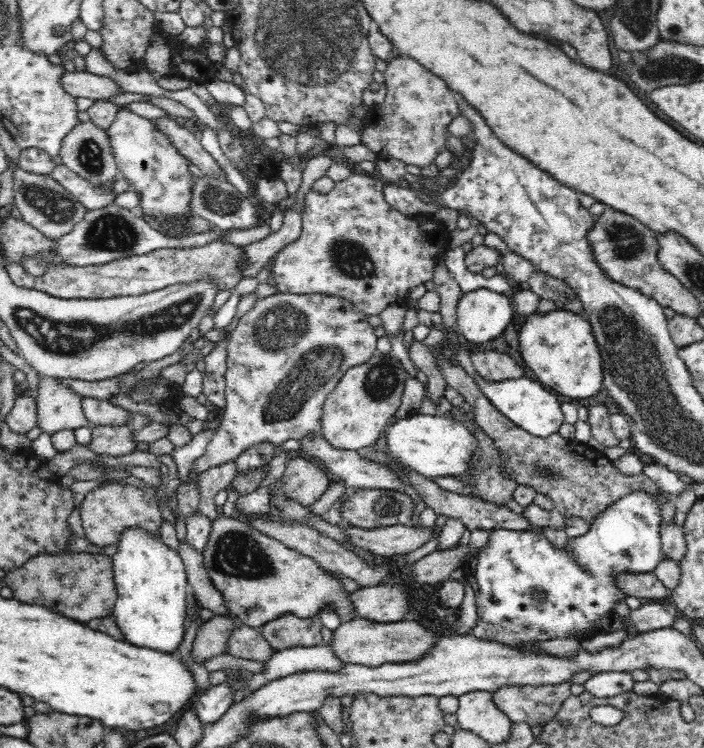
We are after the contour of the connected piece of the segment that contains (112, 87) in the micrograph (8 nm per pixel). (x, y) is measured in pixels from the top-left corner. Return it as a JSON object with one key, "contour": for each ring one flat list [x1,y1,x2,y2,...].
{"contour":[[65,72,61,84,74,98,88,98,93,101,108,101,112,96,123,94,123,89,110,78,90,72]]}

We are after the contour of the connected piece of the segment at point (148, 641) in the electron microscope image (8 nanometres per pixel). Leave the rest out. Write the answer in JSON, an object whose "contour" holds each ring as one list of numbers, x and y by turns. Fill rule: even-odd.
{"contour":[[125,529,113,558,117,599,113,617,130,644,158,652,176,653,182,644,189,591,187,573,177,551,168,549,159,537,144,529]]}

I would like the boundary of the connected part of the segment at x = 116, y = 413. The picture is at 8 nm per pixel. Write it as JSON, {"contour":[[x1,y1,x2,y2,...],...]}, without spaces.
{"contour":[[83,397,81,402,84,414,90,424,118,426,125,423,131,412,112,405,108,400,98,400,97,398]]}

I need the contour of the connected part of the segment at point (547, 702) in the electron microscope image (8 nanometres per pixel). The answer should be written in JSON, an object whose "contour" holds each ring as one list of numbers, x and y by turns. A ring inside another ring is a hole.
{"contour":[[566,682,502,686,492,692,492,701,513,723,543,727,558,714,562,703,571,695,570,686]]}

